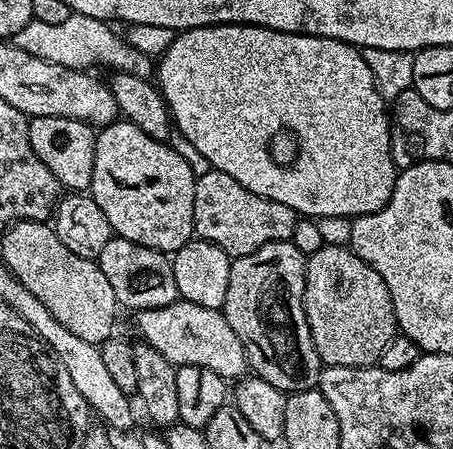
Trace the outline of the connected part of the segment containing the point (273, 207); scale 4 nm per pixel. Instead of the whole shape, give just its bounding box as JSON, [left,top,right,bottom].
[193,170,298,260]

